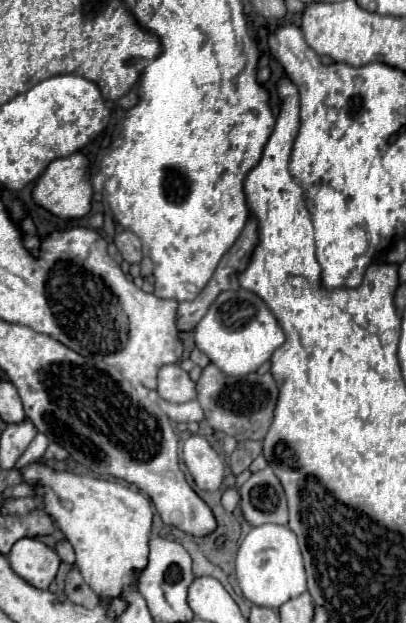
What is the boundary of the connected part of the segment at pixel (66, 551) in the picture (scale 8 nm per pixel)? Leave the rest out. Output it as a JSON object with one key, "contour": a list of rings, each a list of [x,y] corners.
{"contour":[[[61,541],[61,543],[57,543],[55,551],[59,553],[61,561],[65,561],[65,563],[73,563],[73,561],[75,561],[75,553],[73,553],[73,547],[71,547],[67,541]]]}

